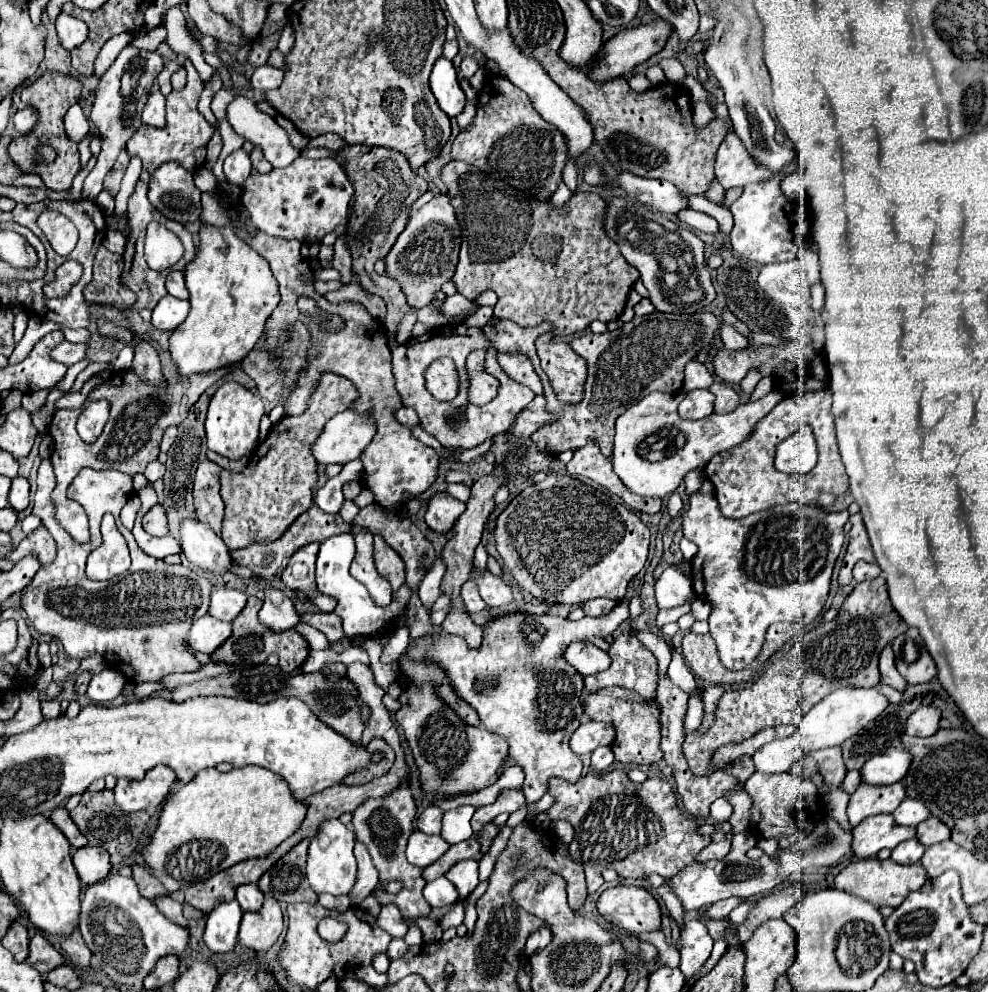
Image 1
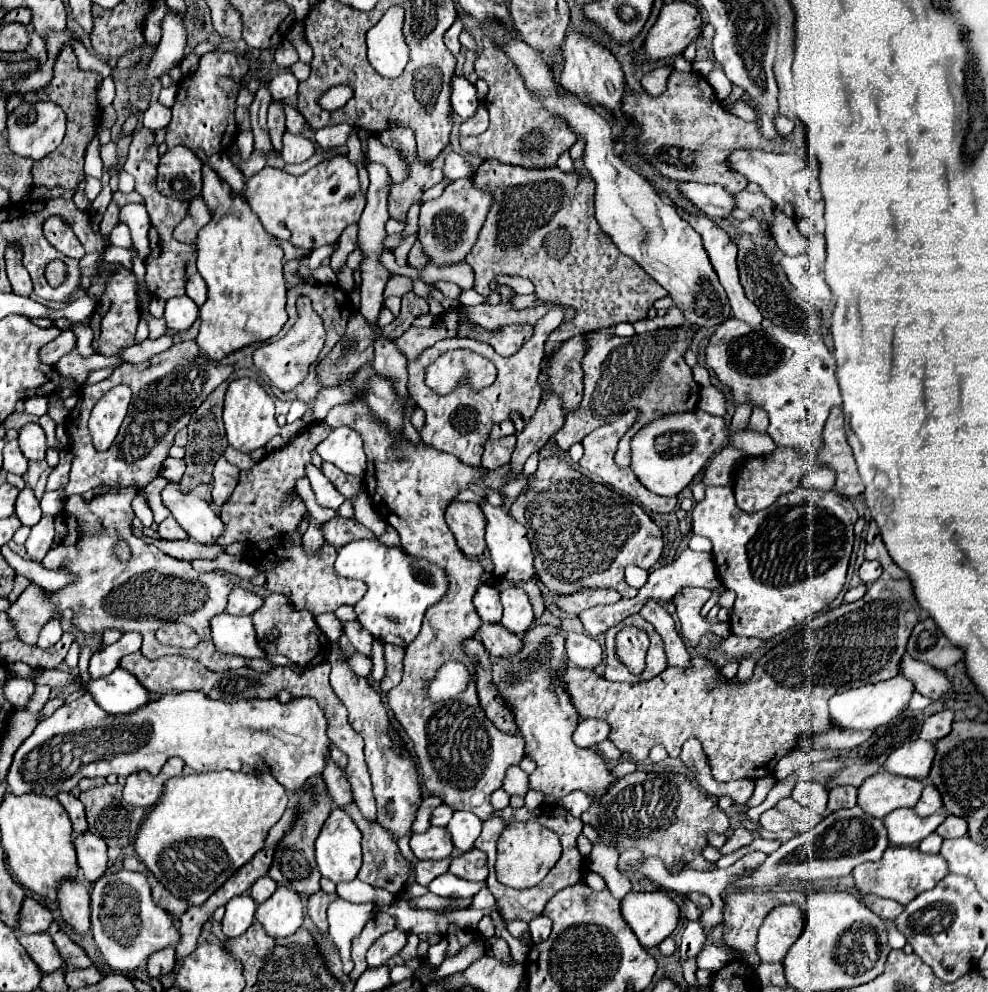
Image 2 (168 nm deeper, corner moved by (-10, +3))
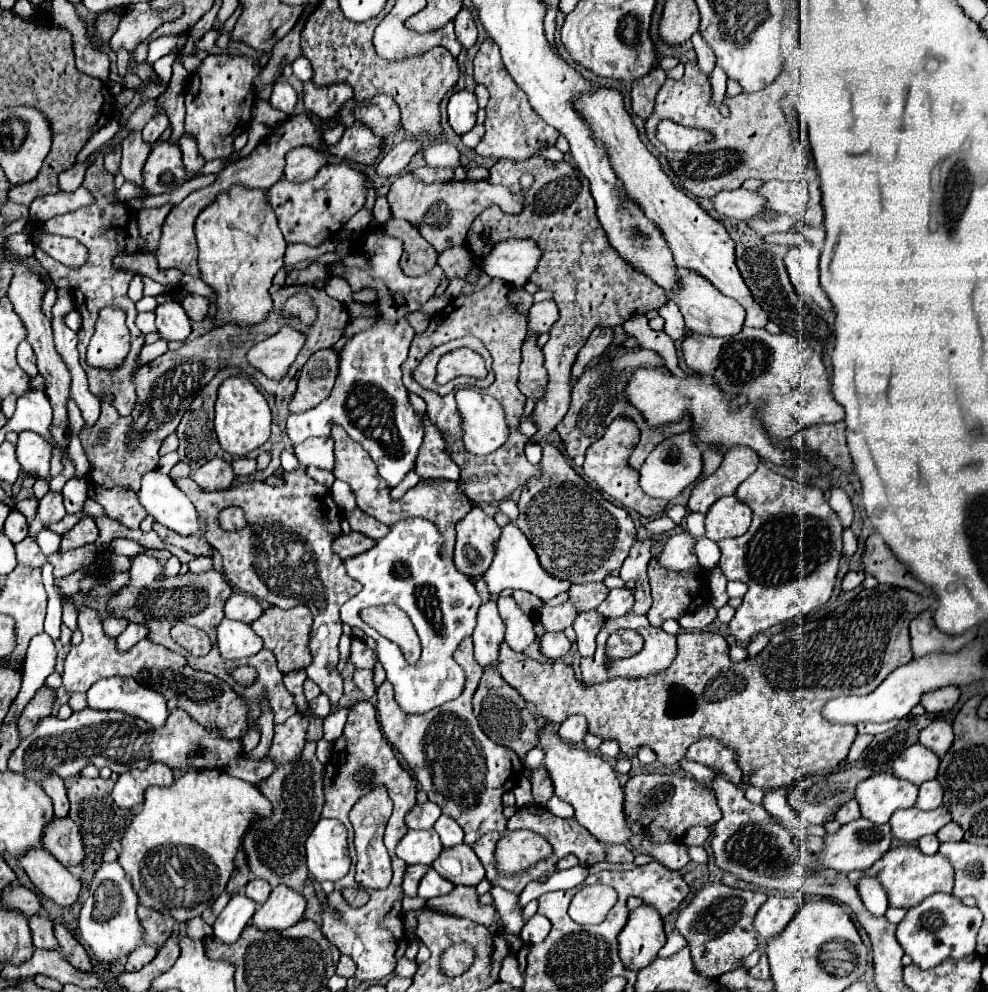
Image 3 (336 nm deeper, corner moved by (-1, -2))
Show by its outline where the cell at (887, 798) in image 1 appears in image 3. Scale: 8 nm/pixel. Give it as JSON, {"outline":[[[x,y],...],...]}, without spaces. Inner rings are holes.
{"outline":[[[875,774],[859,782],[855,800],[859,802],[863,818],[875,824],[885,824],[895,810],[911,808],[915,804],[917,788],[915,784],[899,780],[893,774]]]}

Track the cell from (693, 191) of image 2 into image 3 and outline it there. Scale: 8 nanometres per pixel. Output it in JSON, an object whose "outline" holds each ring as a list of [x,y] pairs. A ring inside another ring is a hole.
{"outline":[[[743,188],[715,194],[711,202],[721,218],[733,220],[747,220],[751,216],[757,216],[765,208],[765,200],[757,192],[749,192]]]}

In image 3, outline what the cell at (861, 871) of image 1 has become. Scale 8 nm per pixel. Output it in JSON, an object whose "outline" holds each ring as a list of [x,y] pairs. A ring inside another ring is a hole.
{"outline":[[[915,846],[889,848],[889,852],[879,862],[875,862],[869,870],[851,872],[849,882],[857,886],[859,880],[865,878],[865,876],[877,878],[881,882],[881,886],[887,892],[891,908],[913,908],[923,898],[927,898],[927,896],[931,896],[935,892],[951,892],[953,890],[953,870],[951,870],[951,864],[947,862],[947,858],[943,858],[941,854],[925,856]]]}

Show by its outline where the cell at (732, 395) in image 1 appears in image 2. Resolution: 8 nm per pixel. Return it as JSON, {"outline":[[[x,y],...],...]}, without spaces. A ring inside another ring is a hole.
{"outline":[[[706,387],[702,389],[700,393],[700,401],[698,401],[698,407],[710,415],[718,415],[722,417],[726,413],[726,401],[724,401],[724,395],[716,389],[716,387]]]}

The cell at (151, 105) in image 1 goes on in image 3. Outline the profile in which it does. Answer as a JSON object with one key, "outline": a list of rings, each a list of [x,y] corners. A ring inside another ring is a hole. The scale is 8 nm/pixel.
{"outline":[[[157,114],[157,116],[153,116],[153,118],[145,124],[145,128],[143,128],[143,140],[153,144],[153,142],[157,142],[157,138],[159,138],[167,128],[169,128],[167,116],[165,116],[165,114]]]}

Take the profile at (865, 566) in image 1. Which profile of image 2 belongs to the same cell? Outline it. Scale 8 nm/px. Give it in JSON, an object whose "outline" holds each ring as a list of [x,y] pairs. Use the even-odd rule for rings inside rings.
{"outline":[[[864,561],[860,567],[860,579],[864,583],[874,583],[882,575],[882,567],[878,561]]]}

